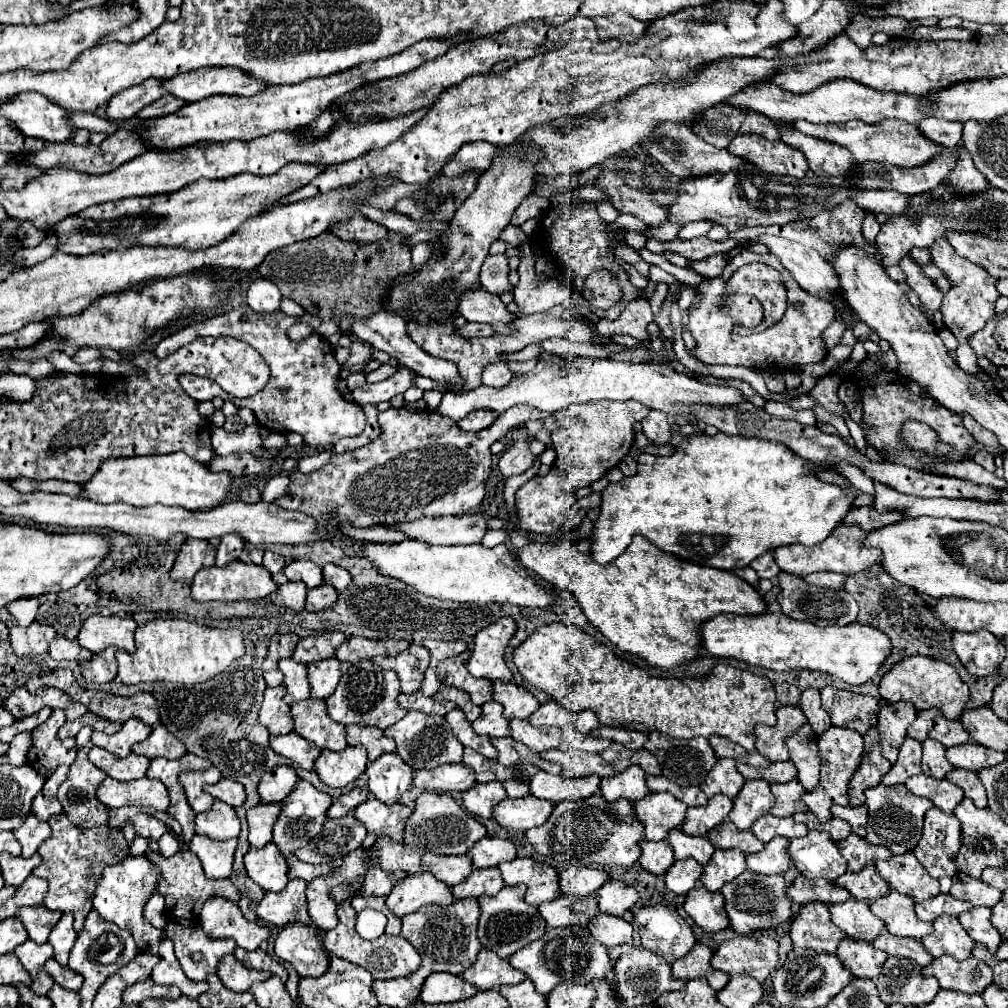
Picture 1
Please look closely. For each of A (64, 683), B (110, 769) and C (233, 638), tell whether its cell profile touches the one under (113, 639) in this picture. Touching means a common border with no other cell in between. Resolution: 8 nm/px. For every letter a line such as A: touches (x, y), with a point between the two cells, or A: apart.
A: apart
B: apart
C: touches (134, 644)

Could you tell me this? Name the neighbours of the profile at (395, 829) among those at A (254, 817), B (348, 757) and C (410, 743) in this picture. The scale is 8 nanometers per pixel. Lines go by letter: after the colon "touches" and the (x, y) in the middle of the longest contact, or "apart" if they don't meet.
A: apart
B: apart
C: apart

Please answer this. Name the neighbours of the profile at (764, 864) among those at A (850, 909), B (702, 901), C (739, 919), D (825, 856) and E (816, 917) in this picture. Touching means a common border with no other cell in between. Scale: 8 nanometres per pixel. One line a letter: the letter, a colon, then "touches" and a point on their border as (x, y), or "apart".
A: apart
B: apart
C: touches (763, 874)
D: touches (788, 853)
E: apart

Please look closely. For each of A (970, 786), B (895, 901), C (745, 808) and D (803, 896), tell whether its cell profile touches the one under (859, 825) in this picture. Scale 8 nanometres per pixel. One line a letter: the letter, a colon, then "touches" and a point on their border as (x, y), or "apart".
A: apart
B: apart
C: apart
D: apart

